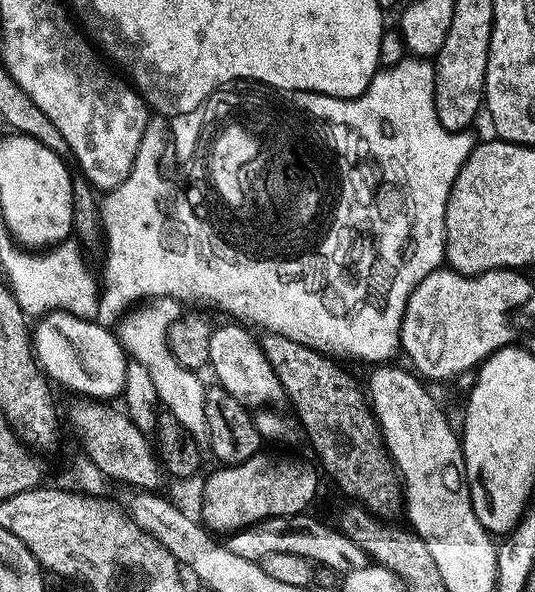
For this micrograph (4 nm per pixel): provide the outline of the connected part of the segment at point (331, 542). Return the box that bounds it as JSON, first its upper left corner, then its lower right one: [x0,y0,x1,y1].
[226,515,370,575]

